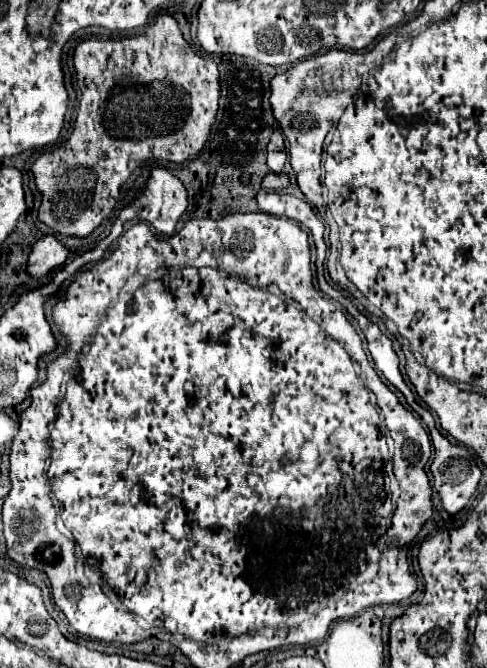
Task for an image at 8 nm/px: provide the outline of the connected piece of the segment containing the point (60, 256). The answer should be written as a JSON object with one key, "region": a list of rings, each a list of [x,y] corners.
{"region":[[[42,236],[28,258],[28,272],[34,278],[42,278],[48,272],[52,272],[54,268],[58,268],[58,264],[64,264],[68,258],[68,248],[56,238],[56,236]]]}

